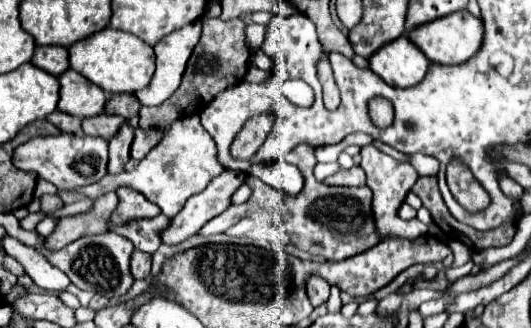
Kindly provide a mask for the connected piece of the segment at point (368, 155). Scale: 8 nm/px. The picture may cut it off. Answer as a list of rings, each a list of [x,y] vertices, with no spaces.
[[[375,146],[361,148],[361,168],[367,174],[367,186],[373,192],[373,216],[375,216],[375,224],[377,224],[379,238],[381,240],[387,240],[387,238],[407,238],[407,240],[415,240],[415,238],[427,234],[429,228],[417,220],[417,218],[411,220],[401,220],[399,218],[399,206],[403,204],[405,196],[409,194],[409,190],[413,188],[415,180],[419,178],[419,174],[415,172],[415,168],[411,164],[393,160],[391,156],[383,154]]]

